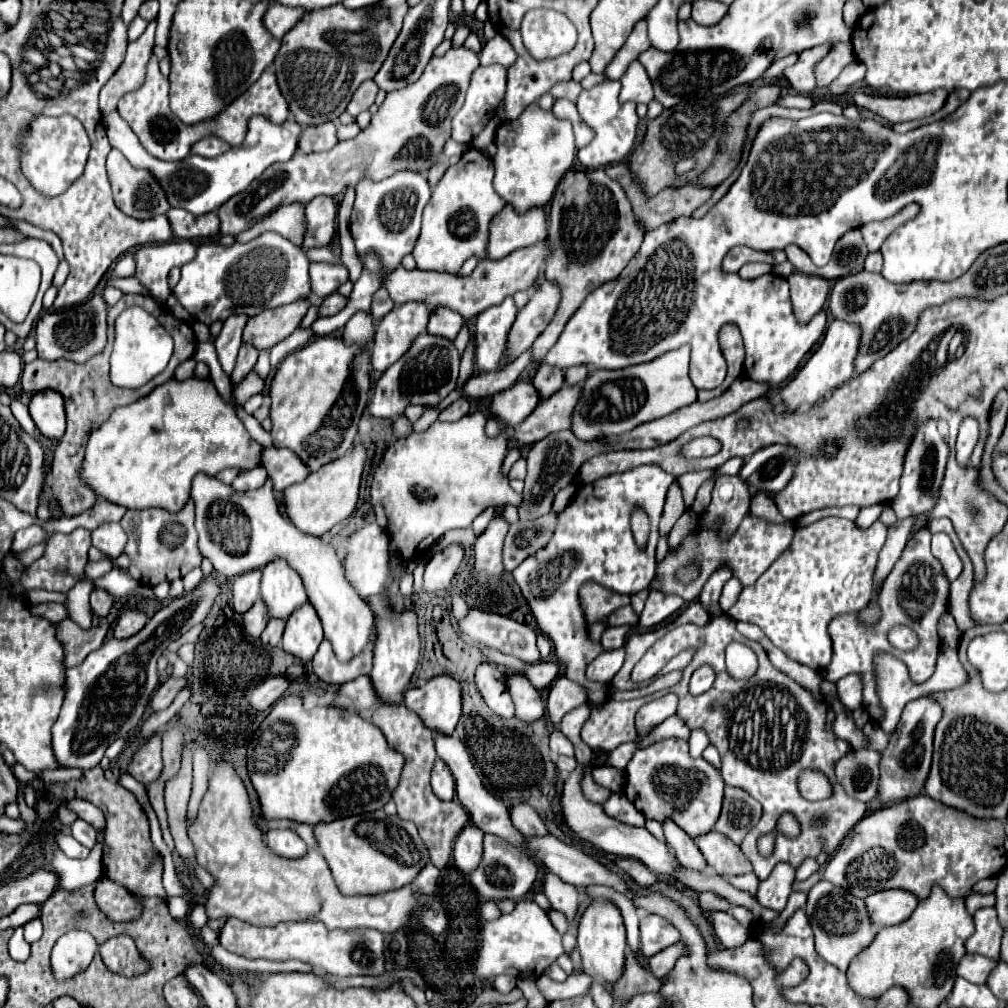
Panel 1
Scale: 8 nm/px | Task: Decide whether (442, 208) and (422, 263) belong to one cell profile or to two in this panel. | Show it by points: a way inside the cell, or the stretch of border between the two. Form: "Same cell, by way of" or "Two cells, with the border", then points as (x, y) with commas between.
Same cell, by way of (432, 250)

